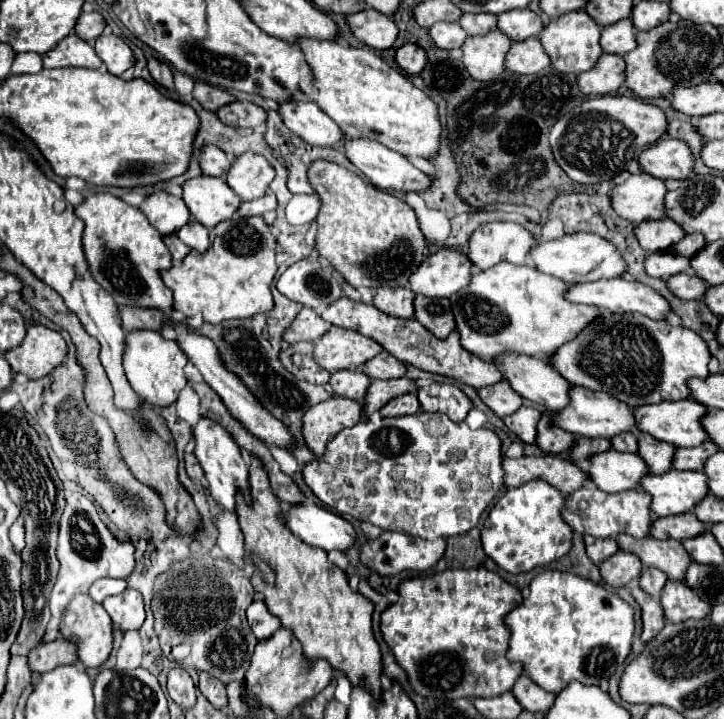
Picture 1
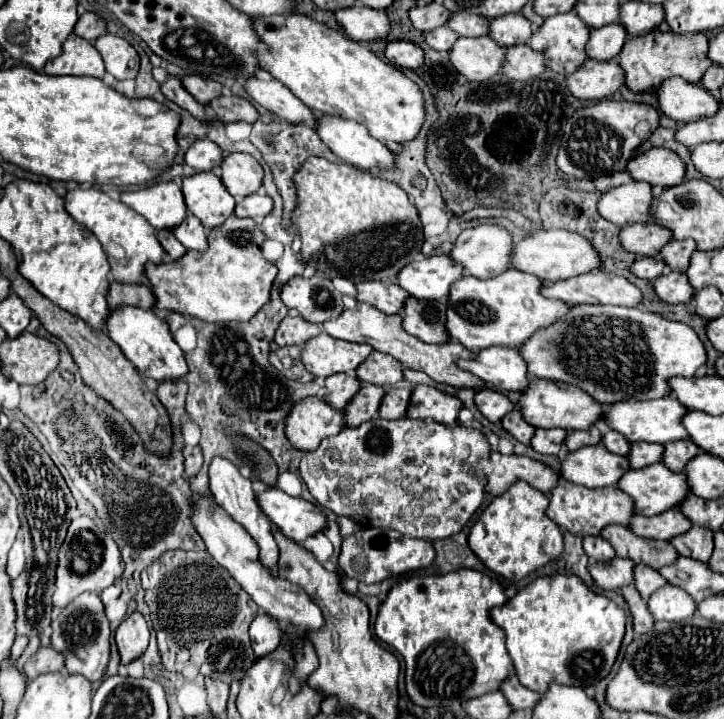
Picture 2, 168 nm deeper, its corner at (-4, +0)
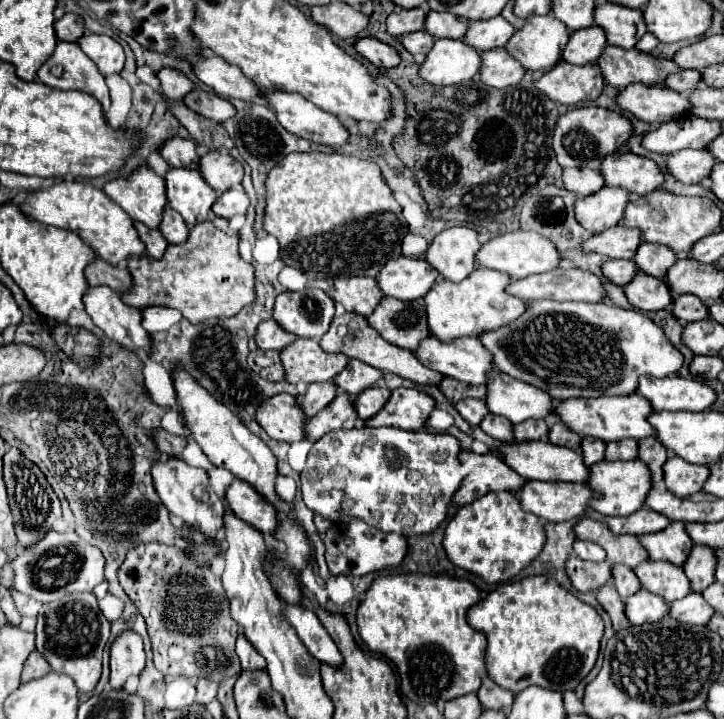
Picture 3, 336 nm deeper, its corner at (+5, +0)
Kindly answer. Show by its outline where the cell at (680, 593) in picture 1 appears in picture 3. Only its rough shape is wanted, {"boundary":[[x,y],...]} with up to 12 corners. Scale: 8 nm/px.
{"boundary":[[648,590],[626,598],[632,624],[658,622],[668,602]]}

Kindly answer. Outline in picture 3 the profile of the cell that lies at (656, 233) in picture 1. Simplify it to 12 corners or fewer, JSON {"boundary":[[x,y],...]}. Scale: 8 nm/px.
{"boundary":[[618,224],[594,234],[584,250],[632,258],[642,242],[638,228]]}

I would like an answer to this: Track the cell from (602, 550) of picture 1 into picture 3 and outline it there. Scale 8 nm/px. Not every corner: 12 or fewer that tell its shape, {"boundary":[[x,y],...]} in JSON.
{"boundary":[[576,540],[574,552],[582,560],[602,562],[604,550],[594,542]]}

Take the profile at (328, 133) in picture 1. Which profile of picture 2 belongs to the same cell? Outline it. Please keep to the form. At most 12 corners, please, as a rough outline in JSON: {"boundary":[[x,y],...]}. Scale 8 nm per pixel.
{"boundary":[[249,78],[245,92],[287,122],[313,126],[309,110],[277,80]]}

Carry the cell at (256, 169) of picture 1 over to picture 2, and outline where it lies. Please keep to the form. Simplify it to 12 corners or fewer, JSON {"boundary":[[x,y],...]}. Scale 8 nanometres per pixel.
{"boundary":[[235,152],[221,162],[221,182],[245,198],[261,186],[263,168]]}

